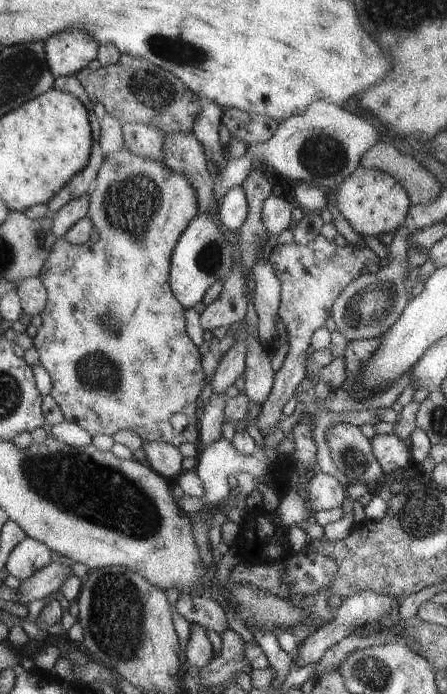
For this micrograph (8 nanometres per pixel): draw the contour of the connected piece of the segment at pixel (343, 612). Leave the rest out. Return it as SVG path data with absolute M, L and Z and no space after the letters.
M360 590L360 592L344 598L340 608L334 613L335 617L331 621L323 623L299 644L297 654L293 658L294 669L302 668L308 664L318 663L328 648L332 648L334 644L338 644L340 640L346 638L349 634L355 633L358 629L360 630L362 626L370 622L376 622L384 614L389 614L392 604L394 604L394 600L392 600L391 596L376 594L372 590Z

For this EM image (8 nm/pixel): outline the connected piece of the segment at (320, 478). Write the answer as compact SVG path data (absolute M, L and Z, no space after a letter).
M319 472L308 481L308 499L304 505L312 515L308 517L311 523L315 522L315 514L321 510L334 509L342 506L346 498L346 486L338 478L330 474Z

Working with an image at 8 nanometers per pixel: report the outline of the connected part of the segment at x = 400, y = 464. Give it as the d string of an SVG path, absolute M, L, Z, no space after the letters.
M376 433L370 442L372 442L372 452L384 473L411 466L413 461L409 449L410 445L404 440L400 440L396 434Z

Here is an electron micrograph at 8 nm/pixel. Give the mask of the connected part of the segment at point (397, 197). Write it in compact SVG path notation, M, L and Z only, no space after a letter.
M358 165L337 188L334 203L356 233L362 236L374 234L378 237L382 233L395 232L405 224L406 214L411 205L408 193L402 188L402 184L396 182L386 171Z

